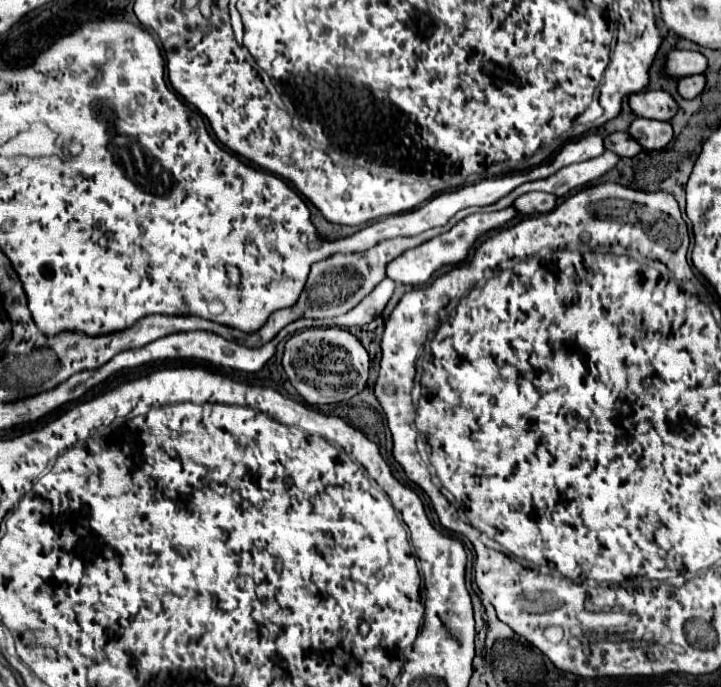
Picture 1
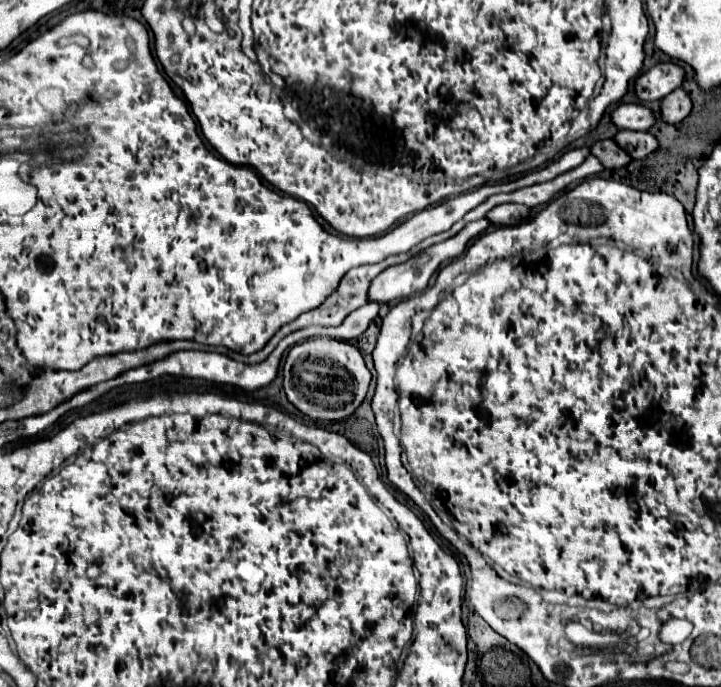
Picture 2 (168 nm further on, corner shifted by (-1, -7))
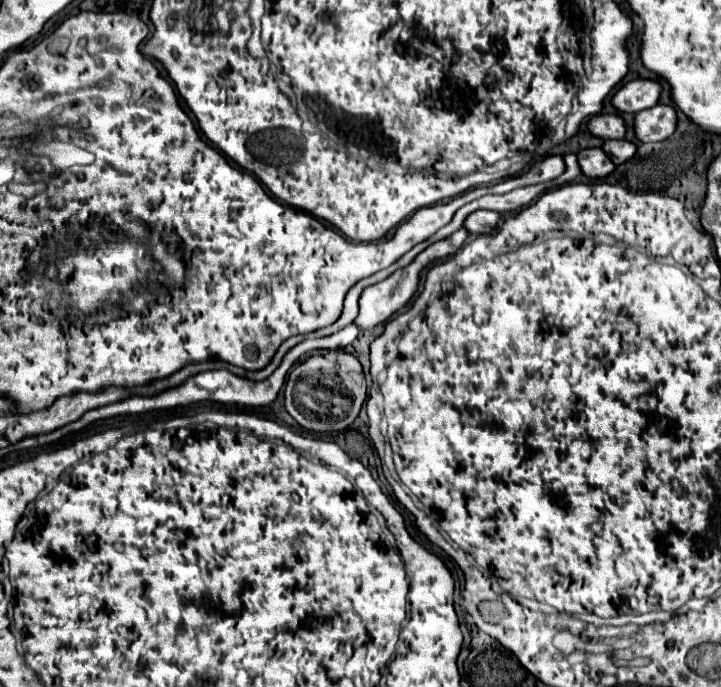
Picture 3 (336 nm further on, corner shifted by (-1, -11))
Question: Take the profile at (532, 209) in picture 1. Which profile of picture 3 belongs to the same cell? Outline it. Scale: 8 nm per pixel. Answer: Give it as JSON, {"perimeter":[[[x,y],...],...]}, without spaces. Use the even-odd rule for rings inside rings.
{"perimeter":[[[477,210],[477,212],[473,212],[473,214],[467,216],[465,228],[471,234],[491,234],[501,220],[503,220],[503,216],[499,212],[493,212],[493,210]]]}

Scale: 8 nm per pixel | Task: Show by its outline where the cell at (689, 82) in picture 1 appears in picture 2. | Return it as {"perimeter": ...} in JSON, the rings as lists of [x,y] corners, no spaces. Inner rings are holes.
{"perimeter":[[[683,88],[673,90],[661,100],[661,120],[665,124],[679,124],[691,112],[691,100]]]}

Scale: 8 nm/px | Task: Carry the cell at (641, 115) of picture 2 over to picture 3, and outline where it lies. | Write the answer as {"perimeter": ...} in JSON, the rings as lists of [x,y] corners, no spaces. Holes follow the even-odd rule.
{"perimeter":[[[597,114],[589,120],[589,130],[593,136],[603,140],[607,138],[625,138],[627,126],[619,114]]]}

